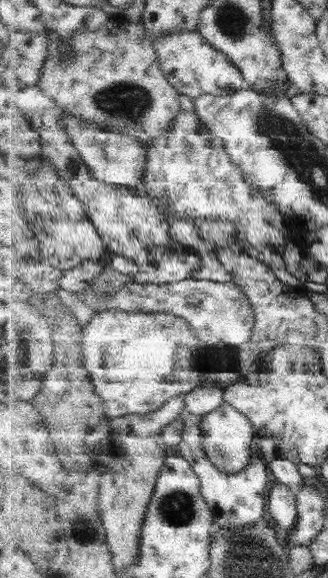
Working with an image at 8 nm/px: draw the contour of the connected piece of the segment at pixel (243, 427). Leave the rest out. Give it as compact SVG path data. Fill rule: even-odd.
M224 403L221 408L201 417L202 445L205 446L209 461L225 473L239 473L253 460L253 444L257 434L253 423L240 410Z

